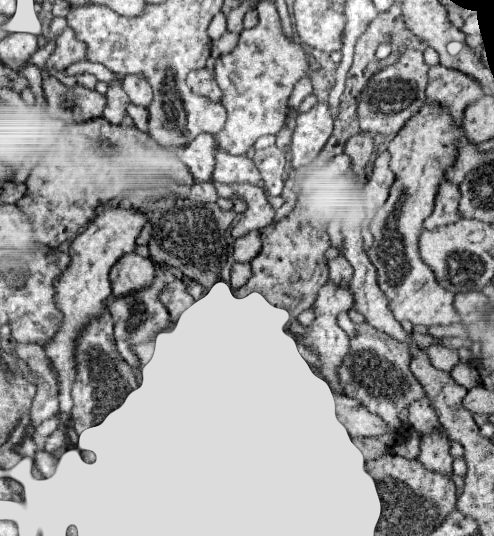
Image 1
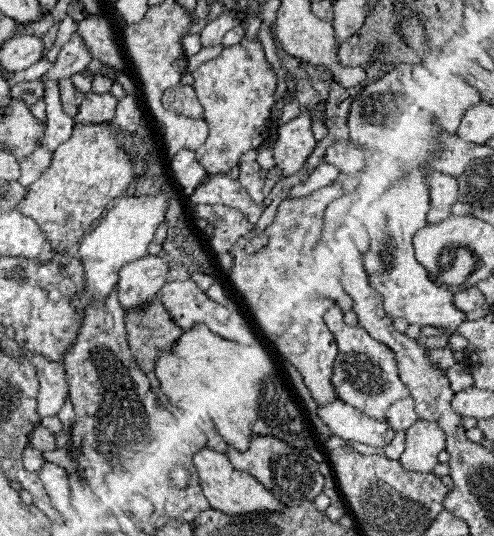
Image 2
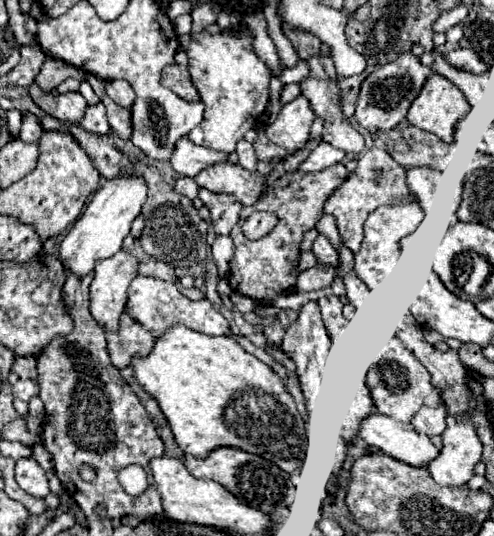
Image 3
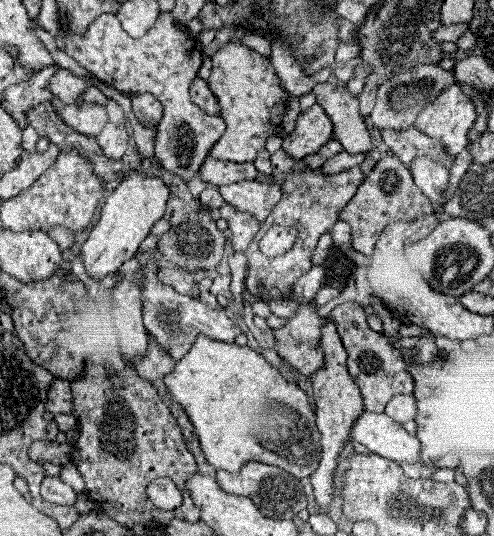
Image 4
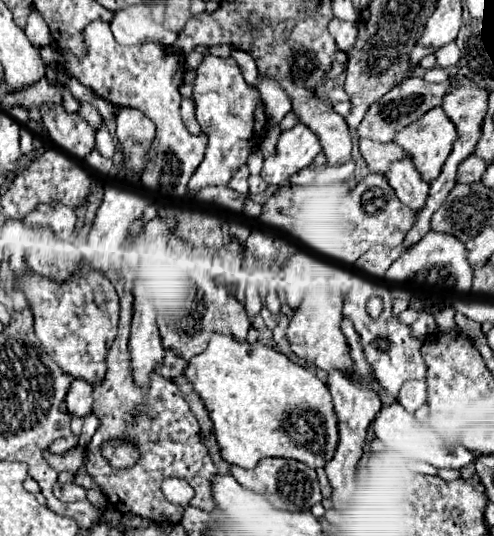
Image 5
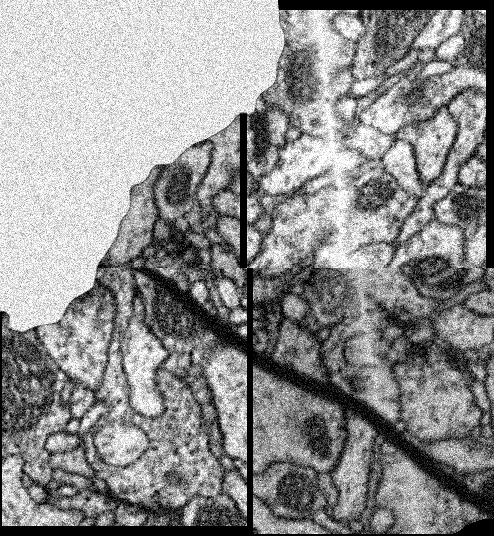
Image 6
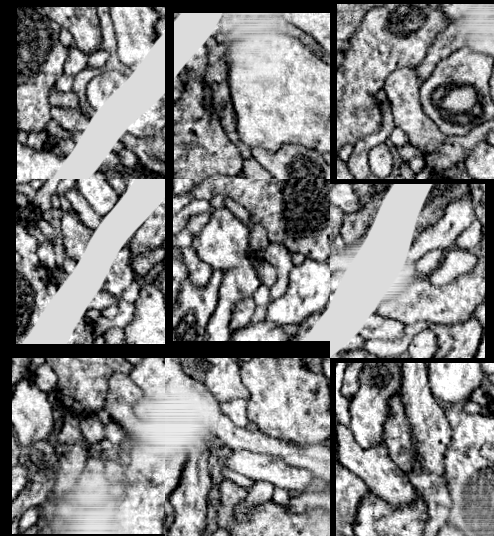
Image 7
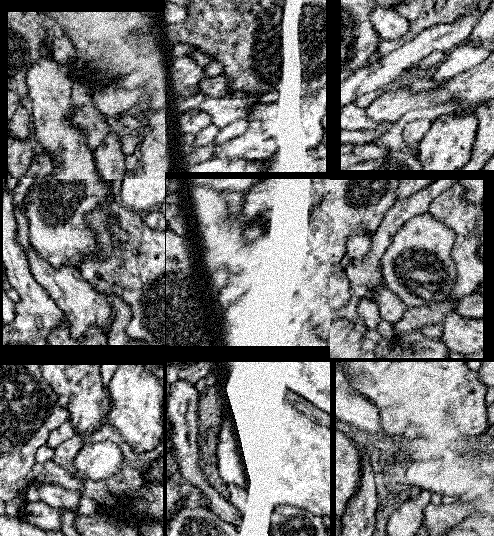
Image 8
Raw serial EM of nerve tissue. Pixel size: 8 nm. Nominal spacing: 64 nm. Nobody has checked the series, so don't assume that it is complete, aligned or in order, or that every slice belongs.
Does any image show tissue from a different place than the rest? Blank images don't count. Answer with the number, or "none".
none

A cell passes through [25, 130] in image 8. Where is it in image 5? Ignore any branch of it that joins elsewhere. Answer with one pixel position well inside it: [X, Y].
[41, 93]

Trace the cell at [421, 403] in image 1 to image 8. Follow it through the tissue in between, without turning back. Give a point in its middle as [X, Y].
[394, 421]

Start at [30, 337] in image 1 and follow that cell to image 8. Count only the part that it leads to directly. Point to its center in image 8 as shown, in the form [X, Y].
[79, 379]

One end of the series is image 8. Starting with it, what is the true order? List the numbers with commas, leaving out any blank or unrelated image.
8, 7, 6, 5, 4, 3, 2, 1

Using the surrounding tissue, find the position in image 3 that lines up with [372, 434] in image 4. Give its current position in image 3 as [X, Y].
[392, 442]

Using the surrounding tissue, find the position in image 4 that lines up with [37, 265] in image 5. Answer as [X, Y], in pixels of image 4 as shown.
[21, 282]

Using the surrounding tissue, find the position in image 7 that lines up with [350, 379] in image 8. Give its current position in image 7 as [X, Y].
[182, 368]

